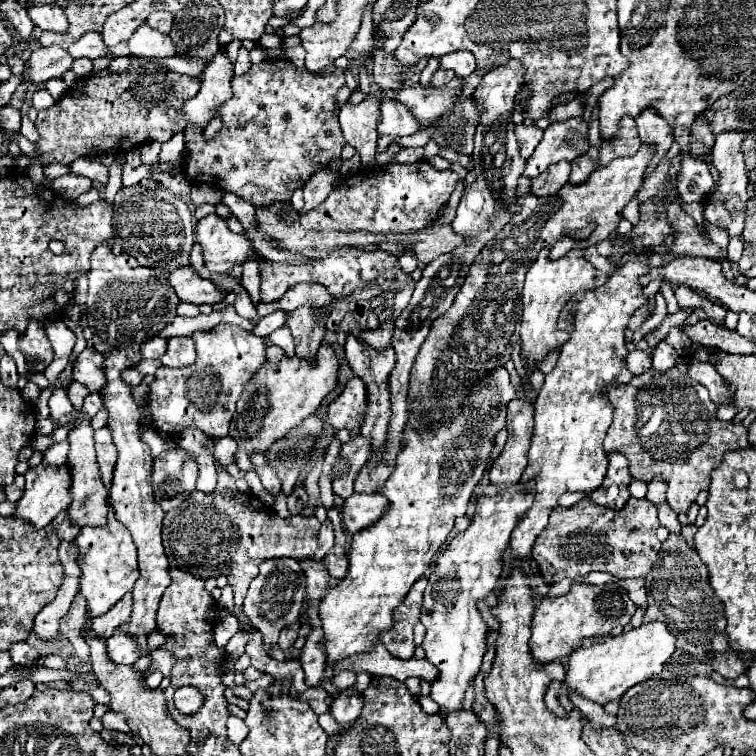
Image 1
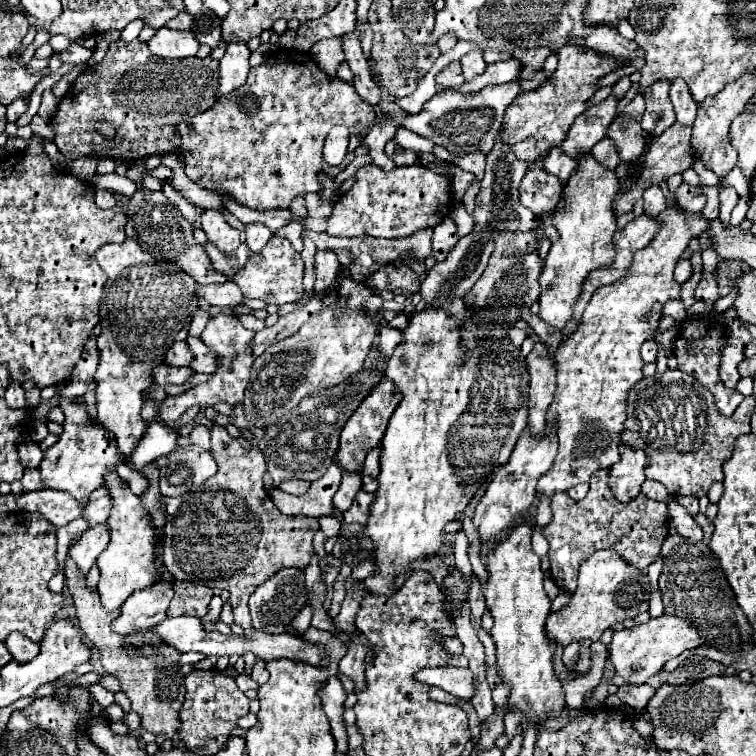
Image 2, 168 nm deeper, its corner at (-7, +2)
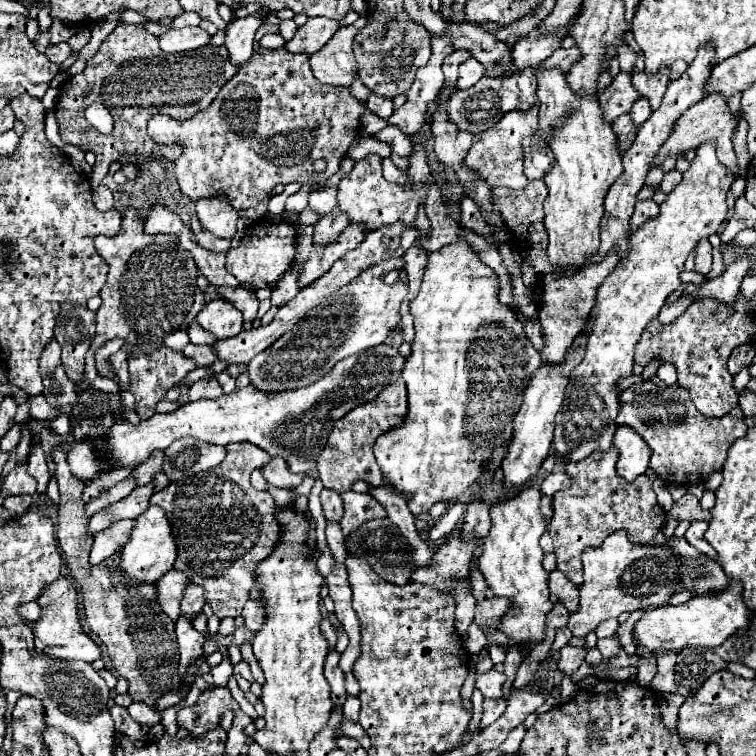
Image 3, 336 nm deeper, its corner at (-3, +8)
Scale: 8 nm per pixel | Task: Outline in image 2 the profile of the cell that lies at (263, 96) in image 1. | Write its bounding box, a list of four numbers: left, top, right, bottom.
[176,51,376,209]

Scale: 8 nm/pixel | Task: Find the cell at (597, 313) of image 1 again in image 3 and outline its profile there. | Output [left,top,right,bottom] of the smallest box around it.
[554,141,734,463]

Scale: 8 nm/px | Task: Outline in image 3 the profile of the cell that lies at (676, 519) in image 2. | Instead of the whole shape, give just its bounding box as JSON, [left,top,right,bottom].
[684,521,716,559]

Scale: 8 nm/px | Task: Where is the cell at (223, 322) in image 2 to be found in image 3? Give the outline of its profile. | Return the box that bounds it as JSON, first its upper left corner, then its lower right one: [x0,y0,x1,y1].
[198,299,242,339]

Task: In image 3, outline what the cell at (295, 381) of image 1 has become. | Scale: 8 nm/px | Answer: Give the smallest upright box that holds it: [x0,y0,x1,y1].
[248,259,408,393]

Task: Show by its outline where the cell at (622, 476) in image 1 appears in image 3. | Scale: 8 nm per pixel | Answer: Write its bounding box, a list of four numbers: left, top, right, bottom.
[614,427,650,481]

